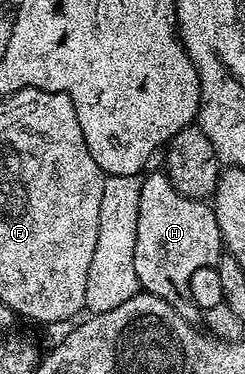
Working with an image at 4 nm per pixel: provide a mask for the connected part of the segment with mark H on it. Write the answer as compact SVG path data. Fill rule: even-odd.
M150 172L142 177L143 185L139 191L133 265L142 291L183 310L191 298L189 278L193 278L197 270L218 265L220 256L224 255L221 230L210 203L177 194L166 172Z

